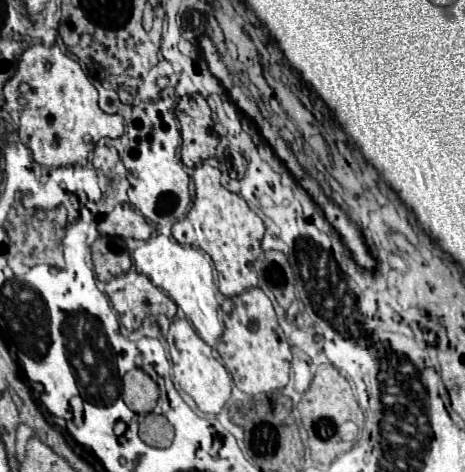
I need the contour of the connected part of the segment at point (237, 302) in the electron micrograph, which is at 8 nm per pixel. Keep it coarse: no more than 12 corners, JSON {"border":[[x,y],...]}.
{"border":[[270,298],[222,302],[218,354],[246,394],[281,390],[292,352]]}

